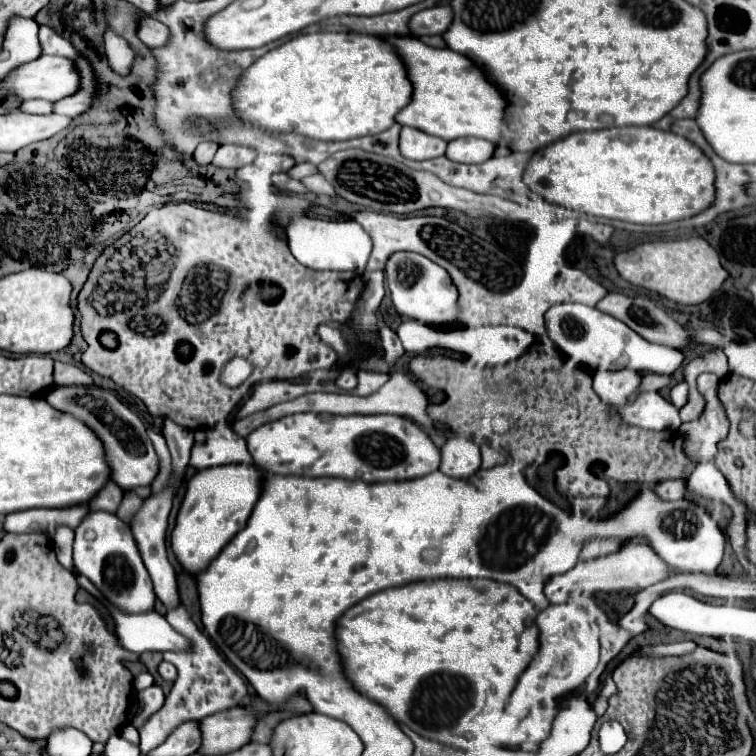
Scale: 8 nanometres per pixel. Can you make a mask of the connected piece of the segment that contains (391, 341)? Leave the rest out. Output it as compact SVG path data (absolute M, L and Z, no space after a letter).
M380 309L377 310L377 318L379 321L379 326L383 327L381 329L381 337L383 337L383 349L385 349L385 359L393 365L405 351L403 351L403 345L401 345L401 341L399 341L399 337L397 337L397 333L395 331L391 331L387 325L385 325Z

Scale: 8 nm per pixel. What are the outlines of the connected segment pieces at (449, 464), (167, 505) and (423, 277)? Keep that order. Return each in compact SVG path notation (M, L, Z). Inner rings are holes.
M451 437L441 447L441 465L439 471L445 475L467 479L475 475L481 467L479 447L467 437Z
M167 483L167 491L161 491L161 493L155 493L151 497L147 497L141 505L141 509L133 515L129 527L131 527L131 533L135 535L135 541L137 541L137 549L141 553L141 559L153 579L153 587L155 587L155 593L157 593L157 599L167 607L179 607L179 591L177 591L177 575L175 575L175 569L171 567L169 559L167 559L167 551L165 551L165 531L167 531L167 517L169 517L169 511L171 511L171 501L173 501L173 491L171 491L171 485Z
M393 253L389 257L389 261L385 263L385 281L389 285L391 291L391 299L393 305L397 309L399 315L407 317L407 319L419 319L425 325L451 325L457 319L457 289L451 281L451 277L447 275L447 271L439 265L435 265L433 261L429 261L427 257L419 255L419 253Z

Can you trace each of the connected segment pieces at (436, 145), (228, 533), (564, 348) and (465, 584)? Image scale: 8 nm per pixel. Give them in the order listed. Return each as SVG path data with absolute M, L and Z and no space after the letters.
M403 127L401 137L399 137L399 151L405 159L411 161L425 161L425 159L435 159L445 153L447 141L439 137L431 137L419 129Z
M255 465L209 467L209 469L203 469L203 471L197 471L187 481L185 499L181 503L175 527L171 531L171 549L177 557L177 561L181 563L181 567L189 575L199 575L201 571L205 571L205 567L219 555L219 551L229 543L229 539L245 527L245 523L247 523L247 519L253 511L253 505L259 499L259 491L261 491L261 471Z
M581 303L553 305L545 313L545 327L549 339L557 345L557 349L565 353L573 363L589 371L633 369L639 373L673 375L683 363L683 353L663 345L647 343L641 335L635 335L635 331L631 331L631 327L627 327L619 319Z
M425 579L425 581L413 581L413 583L407 583L407 585L399 585L399 587L391 587L391 589L383 589L379 593L373 593L373 595L365 597L363 601L359 601L357 605L353 605L347 613L343 613L339 617L337 629L335 629L337 653L339 653L339 659L341 659L341 665L343 665L343 673L345 673L347 681L353 685L355 691L359 691L367 699L375 701L377 705L383 705L387 709L387 713L397 723L407 725L409 729L413 729L421 737L463 749L463 743L467 743L467 739L471 739L471 723L475 723L475 719L479 719L479 715L485 715L485 711L501 711L501 709L507 707L507 699L513 691L513 687L507 689L507 685L517 685L519 675L525 671L525 667L529 665L529 661L533 659L533 655L539 647L539 641L537 641L539 629L535 625L535 617L537 617L537 609L533 607L533 603L527 601L509 583L499 583L499 581L491 581L491 579Z

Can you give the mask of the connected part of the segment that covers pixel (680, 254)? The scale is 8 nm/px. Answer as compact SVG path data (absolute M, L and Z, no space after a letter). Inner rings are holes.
M701 237L643 243L633 249L627 249L623 253L617 253L613 263L625 281L629 281L637 287L655 291L681 305L703 303L729 277L729 273L719 263L717 251Z

